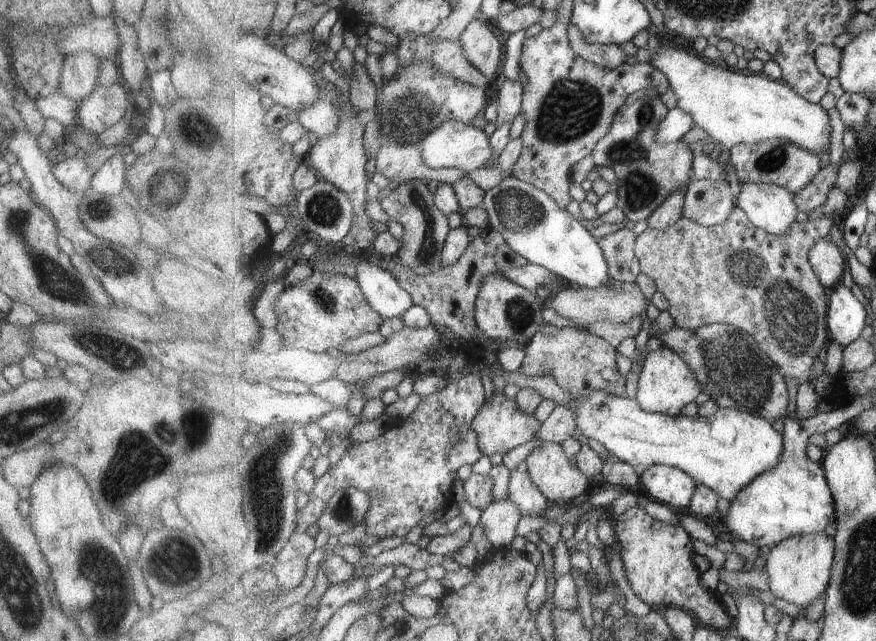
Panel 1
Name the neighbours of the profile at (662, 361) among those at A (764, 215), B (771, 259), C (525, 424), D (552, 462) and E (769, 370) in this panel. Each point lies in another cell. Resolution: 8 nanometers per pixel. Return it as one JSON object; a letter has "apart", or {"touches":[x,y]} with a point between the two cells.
{"A":"apart","B":"apart","C":"apart","D":"apart","E":{"touches":[687,364]}}

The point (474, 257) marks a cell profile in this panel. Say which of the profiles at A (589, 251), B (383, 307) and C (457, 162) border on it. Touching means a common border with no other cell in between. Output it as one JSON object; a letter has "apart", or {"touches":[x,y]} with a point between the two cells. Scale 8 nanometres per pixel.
{"A":{"touches":[508,244]},"B":{"touches":[401,285]},"C":"apart"}

